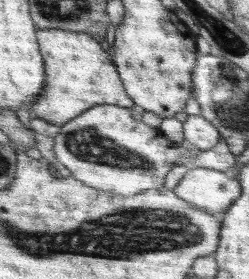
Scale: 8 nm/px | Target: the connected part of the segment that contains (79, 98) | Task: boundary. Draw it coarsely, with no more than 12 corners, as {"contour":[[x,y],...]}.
{"contour":[[39,30],[47,92],[29,106],[61,127],[99,104],[134,105],[89,34]]}

